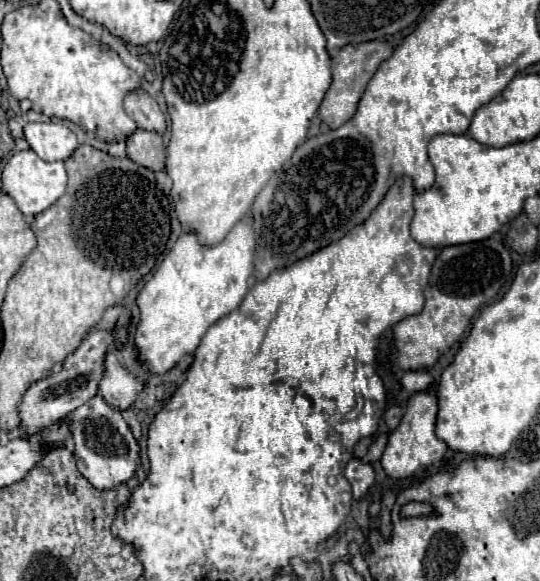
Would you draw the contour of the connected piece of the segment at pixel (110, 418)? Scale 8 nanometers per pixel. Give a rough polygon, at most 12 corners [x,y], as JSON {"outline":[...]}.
{"outline":[[96,395],[68,421],[78,469],[96,489],[136,475],[140,447]]}

